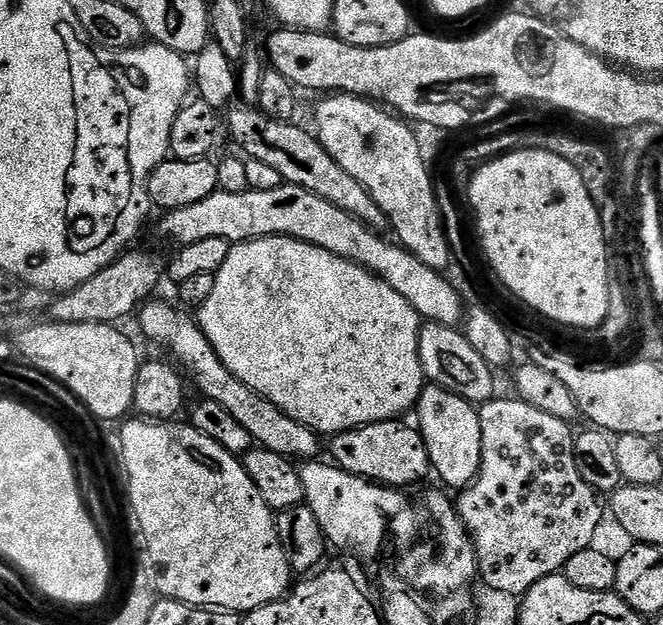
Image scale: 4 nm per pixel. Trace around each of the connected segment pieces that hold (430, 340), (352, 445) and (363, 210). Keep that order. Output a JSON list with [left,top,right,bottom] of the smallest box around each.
[[418,323,497,406],[331,419,432,490],[226,106,385,230]]

